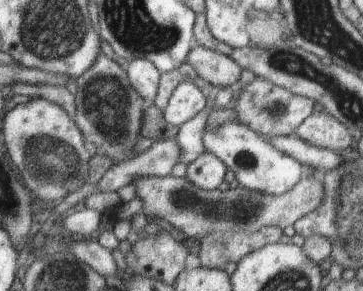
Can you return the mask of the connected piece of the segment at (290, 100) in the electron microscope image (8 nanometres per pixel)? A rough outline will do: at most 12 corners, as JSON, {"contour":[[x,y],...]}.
{"contour":[[258,77],[233,101],[265,137],[296,136],[313,99]]}

